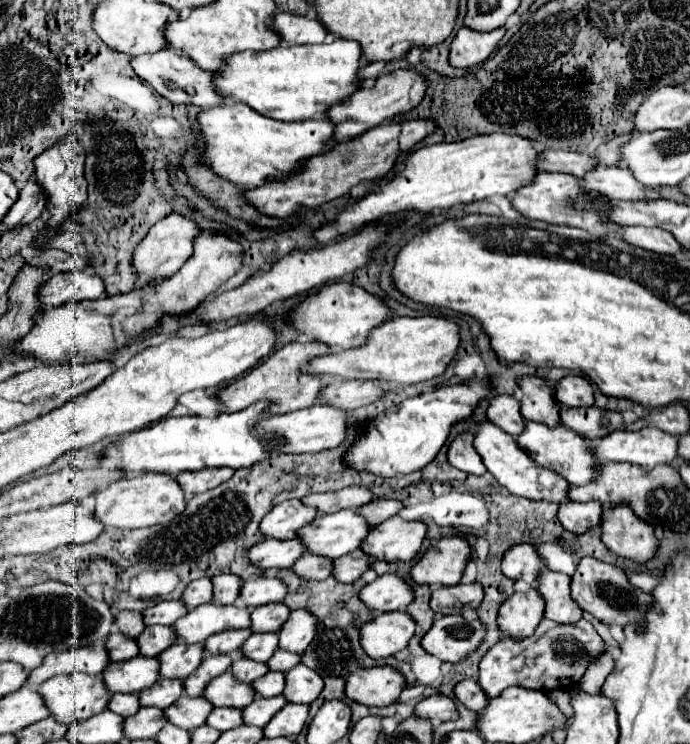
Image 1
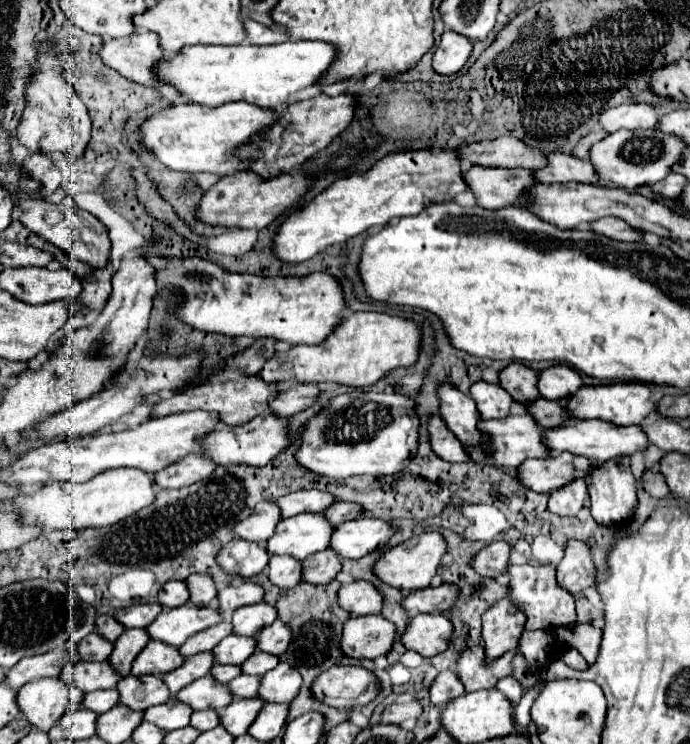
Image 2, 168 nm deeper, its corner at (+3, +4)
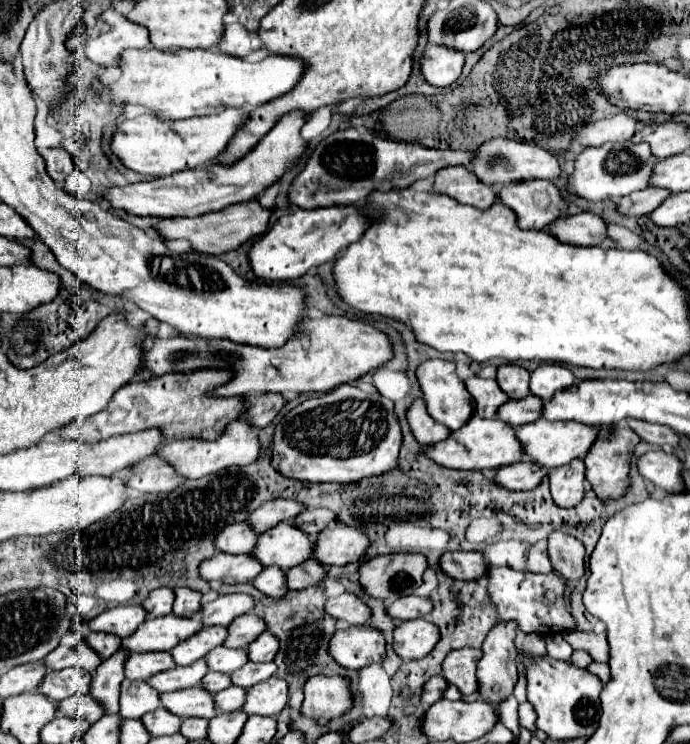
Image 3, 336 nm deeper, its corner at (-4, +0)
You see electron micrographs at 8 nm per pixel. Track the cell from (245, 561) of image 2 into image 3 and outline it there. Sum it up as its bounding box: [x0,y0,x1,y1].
[199,553,263,583]

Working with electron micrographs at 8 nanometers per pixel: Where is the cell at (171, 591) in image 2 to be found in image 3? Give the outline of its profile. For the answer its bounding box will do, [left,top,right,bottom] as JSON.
[141,587,173,617]

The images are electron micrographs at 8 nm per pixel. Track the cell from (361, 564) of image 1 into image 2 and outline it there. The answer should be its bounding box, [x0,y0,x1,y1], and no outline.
[302,549,342,585]

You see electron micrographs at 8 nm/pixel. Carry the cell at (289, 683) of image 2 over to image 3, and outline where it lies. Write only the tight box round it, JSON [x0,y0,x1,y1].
[241,675,287,717]

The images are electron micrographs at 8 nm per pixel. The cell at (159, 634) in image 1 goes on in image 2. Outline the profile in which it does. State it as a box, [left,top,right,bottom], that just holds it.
[110,629,150,675]

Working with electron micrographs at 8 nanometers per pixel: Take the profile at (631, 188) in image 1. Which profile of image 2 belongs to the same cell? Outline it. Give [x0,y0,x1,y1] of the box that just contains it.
[536,153,602,185]

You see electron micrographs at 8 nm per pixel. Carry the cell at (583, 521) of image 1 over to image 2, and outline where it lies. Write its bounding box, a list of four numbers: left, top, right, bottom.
[548,481,588,517]

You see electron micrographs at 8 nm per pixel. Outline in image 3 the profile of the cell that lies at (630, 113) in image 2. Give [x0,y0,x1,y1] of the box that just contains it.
[575,113,639,147]

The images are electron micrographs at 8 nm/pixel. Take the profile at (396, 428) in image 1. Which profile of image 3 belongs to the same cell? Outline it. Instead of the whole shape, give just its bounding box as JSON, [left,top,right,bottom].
[271,385,401,483]

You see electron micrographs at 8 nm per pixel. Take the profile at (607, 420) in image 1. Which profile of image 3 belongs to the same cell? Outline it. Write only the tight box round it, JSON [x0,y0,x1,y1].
[499,395,543,425]

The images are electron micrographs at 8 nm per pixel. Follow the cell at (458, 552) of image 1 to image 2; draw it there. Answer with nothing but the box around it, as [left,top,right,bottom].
[374,531,446,591]

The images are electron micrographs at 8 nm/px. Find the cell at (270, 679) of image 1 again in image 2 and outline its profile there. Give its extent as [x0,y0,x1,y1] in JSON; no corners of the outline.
[228,673,260,699]

